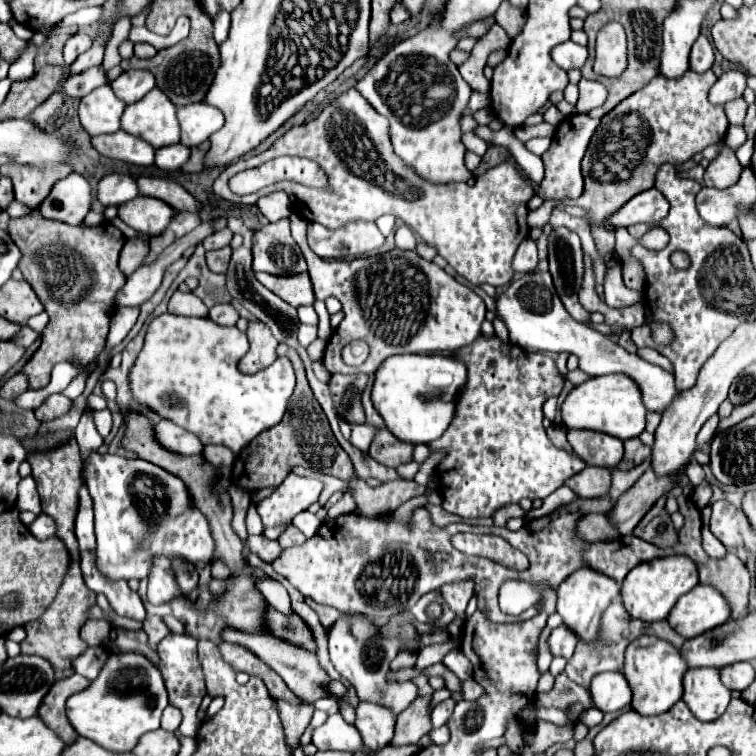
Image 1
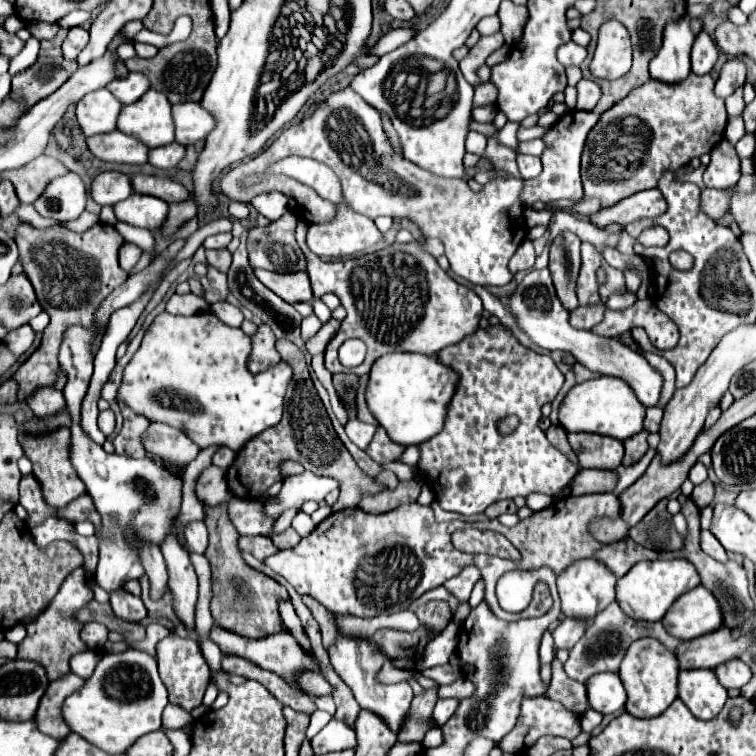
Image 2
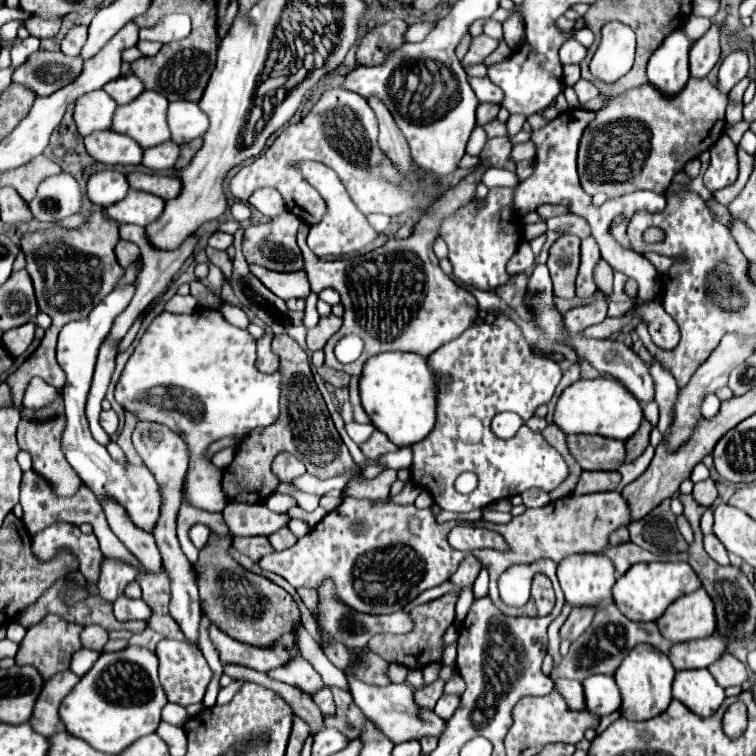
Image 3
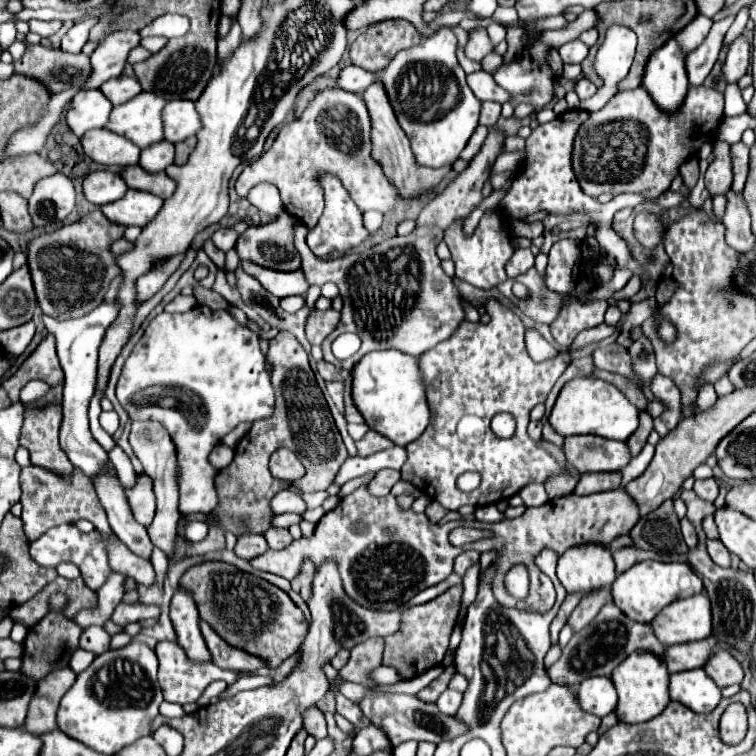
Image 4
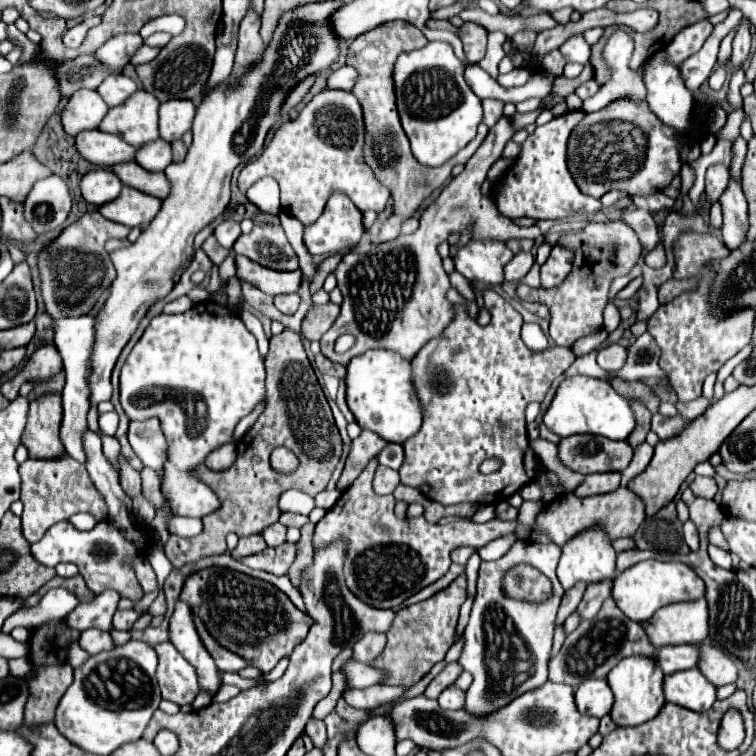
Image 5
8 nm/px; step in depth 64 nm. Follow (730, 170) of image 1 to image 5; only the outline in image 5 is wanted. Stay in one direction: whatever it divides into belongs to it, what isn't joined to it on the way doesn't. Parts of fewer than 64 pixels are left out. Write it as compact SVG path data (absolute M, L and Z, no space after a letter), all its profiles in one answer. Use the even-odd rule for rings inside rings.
M726 164L710 166L706 172L706 198L710 202L716 202L722 196L722 192L726 190L728 180L730 180L730 170Z

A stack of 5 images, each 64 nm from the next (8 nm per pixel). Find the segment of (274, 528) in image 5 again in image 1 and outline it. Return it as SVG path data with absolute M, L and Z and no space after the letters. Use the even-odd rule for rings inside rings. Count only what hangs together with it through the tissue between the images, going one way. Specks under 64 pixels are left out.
M288 526L282 534L280 534L280 538L278 538L278 542L280 542L280 546L282 548L290 548L290 546L296 546L296 544L304 544L308 538L296 528L296 526Z

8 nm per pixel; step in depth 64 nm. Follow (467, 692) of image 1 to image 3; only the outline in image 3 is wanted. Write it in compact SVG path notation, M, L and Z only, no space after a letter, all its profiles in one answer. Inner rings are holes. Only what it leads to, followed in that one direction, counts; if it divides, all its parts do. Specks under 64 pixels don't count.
M454 676L454 678L452 678L452 680L448 680L448 682L446 682L446 686L444 686L444 692L446 692L446 694L462 696L462 694L464 694L464 690L466 690L466 684L464 684L464 680L462 680L460 676Z

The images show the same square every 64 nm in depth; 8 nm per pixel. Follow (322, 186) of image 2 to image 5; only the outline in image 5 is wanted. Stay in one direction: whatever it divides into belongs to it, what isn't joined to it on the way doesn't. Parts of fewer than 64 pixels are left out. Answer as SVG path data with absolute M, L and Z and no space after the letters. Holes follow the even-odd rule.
M336 190L328 198L324 214L304 230L304 244L314 256L330 256L356 248L362 234L362 212L344 192Z

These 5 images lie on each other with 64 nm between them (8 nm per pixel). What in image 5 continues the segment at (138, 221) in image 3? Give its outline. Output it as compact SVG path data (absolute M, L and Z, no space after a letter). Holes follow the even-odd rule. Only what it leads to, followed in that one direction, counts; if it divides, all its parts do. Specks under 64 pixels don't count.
M124 186L124 192L120 192L118 200L112 200L104 206L100 206L100 214L112 222L124 224L124 226L140 226L146 228L152 218L158 214L162 206L162 200L156 196L148 196L140 190Z

